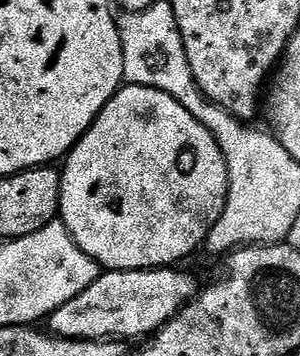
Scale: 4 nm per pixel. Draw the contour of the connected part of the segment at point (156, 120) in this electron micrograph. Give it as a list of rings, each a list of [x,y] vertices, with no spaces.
[[[123,84],[122,88],[115,93],[114,98],[102,108],[100,115],[88,127],[86,134],[66,154],[64,164],[66,166],[61,166],[60,169],[62,175],[62,194],[58,204],[60,219],[65,223],[72,240],[106,271],[112,269],[160,269],[182,263],[178,261],[184,260],[189,253],[194,253],[197,249],[201,250],[205,246],[206,237],[212,231],[212,227],[218,222],[220,215],[224,215],[224,207],[230,190],[230,176],[226,160],[216,139],[208,131],[208,127],[204,127],[204,123],[197,121],[184,106],[176,103],[176,99],[172,99],[172,95],[152,87]]]

